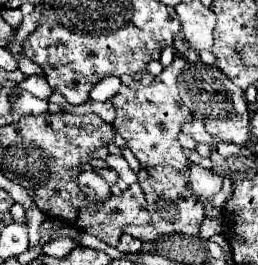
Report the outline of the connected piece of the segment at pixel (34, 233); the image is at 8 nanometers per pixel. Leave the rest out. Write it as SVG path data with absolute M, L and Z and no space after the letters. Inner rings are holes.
M38 207L27 211L28 231L29 231L29 248L36 246L41 238L40 225L45 220L46 215L43 214Z

